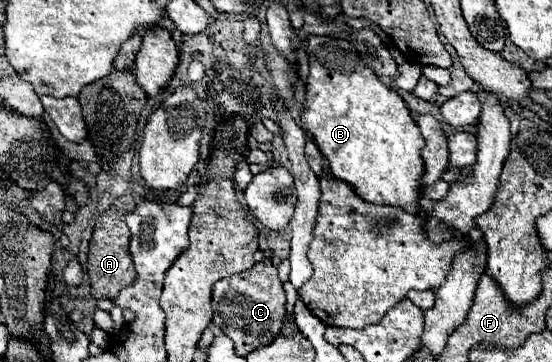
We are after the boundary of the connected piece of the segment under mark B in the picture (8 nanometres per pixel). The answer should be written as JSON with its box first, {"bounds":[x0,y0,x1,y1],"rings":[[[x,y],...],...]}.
{"bounds":[302,36,424,214],"rings":[[[308,36],[306,50],[310,74],[306,80],[302,122],[304,130],[312,134],[316,146],[326,154],[334,178],[350,184],[366,202],[398,206],[410,214],[418,214],[420,178],[424,174],[420,150],[424,138],[406,102],[364,66],[348,40]]]}

